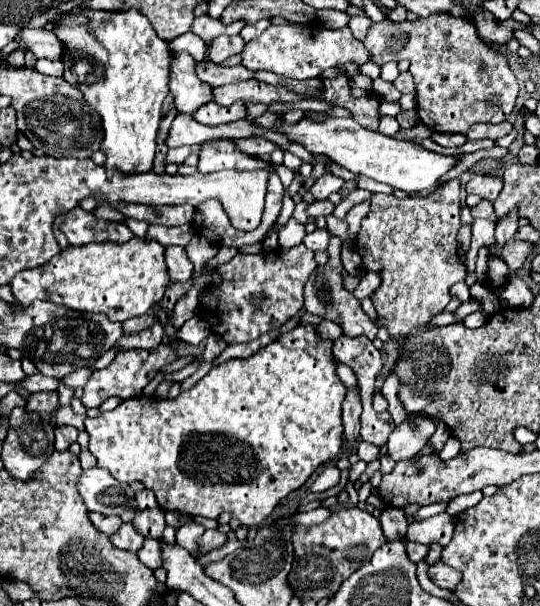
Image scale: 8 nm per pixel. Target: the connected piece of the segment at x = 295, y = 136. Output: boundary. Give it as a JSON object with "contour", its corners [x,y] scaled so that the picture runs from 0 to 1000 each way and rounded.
{"contour":[[[494,183],[491,190],[483,190],[476,196],[461,196],[461,200],[469,206],[483,210],[483,213],[520,216],[524,223],[531,223],[531,229],[539,236],[554,236],[572,252],[598,256],[598,259],[613,262],[617,269],[639,276],[643,282],[680,289],[680,292],[694,295],[694,299],[717,302],[717,305],[724,305],[731,312],[743,312],[750,318],[794,312],[798,305],[809,302],[809,295],[817,289],[824,289],[846,269],[843,259],[791,249],[787,243],[780,243],[780,239],[772,239],[765,233],[735,233],[735,229],[717,226],[717,223],[709,223],[702,216],[683,216],[683,213],[669,210],[661,200],[654,200],[646,193],[643,196],[598,196],[598,200],[561,193],[546,206],[513,210],[513,193],[502,183]]]}

